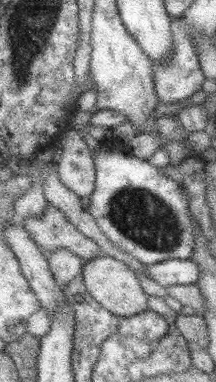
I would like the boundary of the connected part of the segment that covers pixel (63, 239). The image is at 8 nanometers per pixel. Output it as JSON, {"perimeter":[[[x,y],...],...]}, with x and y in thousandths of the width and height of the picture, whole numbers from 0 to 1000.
{"perimeter":[[[218,531],[194,558],[139,563],[93,581],[208,670],[264,652],[310,652],[394,683],[472,668],[458,641],[380,615],[245,537]]]}

